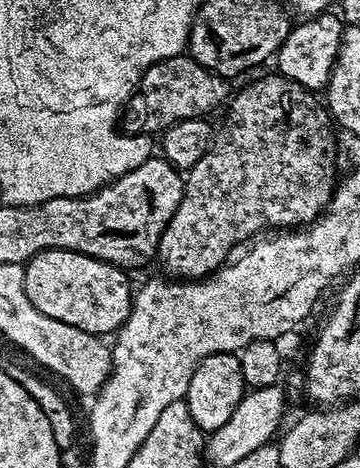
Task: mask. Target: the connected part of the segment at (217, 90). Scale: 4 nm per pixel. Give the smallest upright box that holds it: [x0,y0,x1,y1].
[123,53,229,136]

